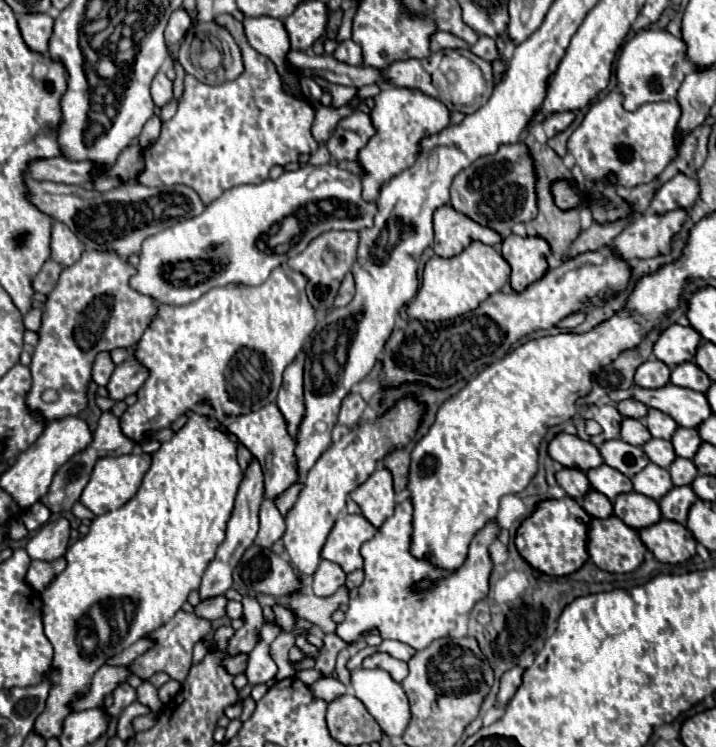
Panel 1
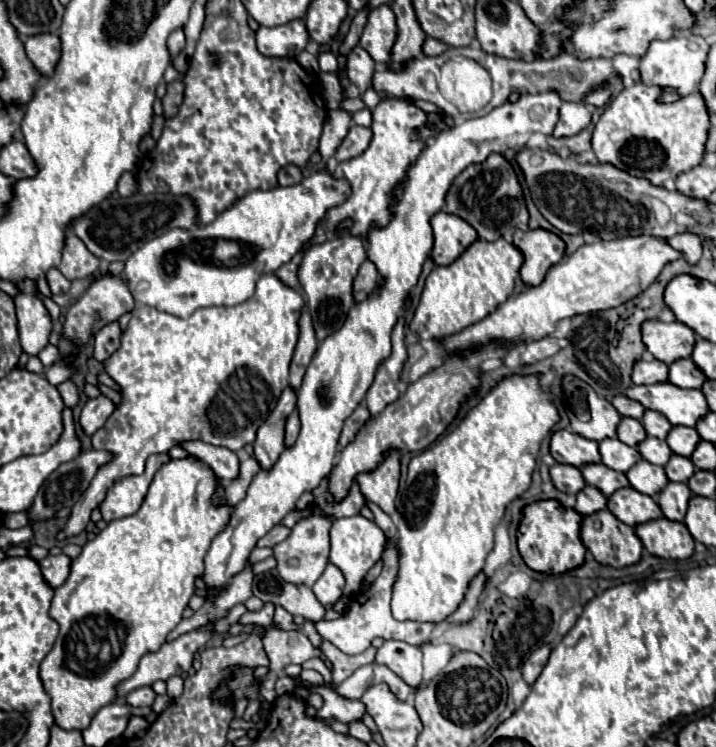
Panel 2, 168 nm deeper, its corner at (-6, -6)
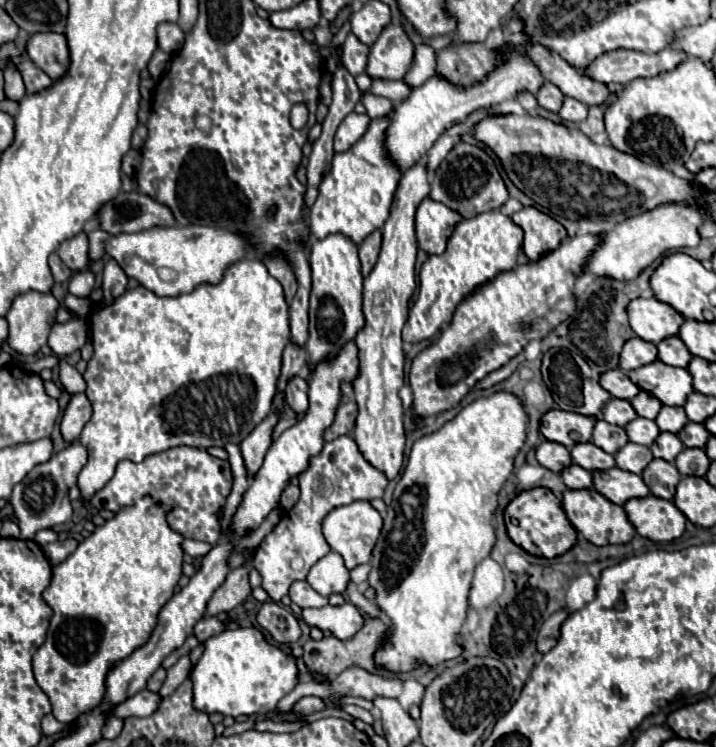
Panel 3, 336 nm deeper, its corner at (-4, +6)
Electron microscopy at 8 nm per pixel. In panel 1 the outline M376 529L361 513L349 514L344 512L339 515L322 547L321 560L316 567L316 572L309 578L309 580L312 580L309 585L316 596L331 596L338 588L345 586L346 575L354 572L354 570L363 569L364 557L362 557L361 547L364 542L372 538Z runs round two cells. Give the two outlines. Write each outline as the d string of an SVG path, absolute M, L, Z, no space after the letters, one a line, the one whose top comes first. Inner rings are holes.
M342 513L322 547L321 559L338 564L347 575L354 570L363 569L361 547L372 538L376 529L361 513Z
M321 559L316 567L316 572L309 578L312 580L309 585L316 596L331 596L338 588L345 586L346 575L338 564Z

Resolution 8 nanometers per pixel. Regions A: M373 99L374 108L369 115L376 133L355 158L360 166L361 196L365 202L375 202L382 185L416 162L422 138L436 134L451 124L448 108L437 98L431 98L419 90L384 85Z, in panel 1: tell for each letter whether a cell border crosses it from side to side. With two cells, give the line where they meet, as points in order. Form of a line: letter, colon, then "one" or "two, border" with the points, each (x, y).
A: one

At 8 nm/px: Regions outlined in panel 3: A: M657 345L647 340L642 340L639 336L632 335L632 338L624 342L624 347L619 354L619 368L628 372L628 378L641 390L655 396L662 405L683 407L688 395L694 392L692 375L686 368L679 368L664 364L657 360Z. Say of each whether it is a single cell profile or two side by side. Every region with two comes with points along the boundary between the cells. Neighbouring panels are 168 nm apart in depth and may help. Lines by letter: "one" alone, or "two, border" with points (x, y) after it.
A: two, border (656, 360), (654, 359), (649, 363), (627, 371)

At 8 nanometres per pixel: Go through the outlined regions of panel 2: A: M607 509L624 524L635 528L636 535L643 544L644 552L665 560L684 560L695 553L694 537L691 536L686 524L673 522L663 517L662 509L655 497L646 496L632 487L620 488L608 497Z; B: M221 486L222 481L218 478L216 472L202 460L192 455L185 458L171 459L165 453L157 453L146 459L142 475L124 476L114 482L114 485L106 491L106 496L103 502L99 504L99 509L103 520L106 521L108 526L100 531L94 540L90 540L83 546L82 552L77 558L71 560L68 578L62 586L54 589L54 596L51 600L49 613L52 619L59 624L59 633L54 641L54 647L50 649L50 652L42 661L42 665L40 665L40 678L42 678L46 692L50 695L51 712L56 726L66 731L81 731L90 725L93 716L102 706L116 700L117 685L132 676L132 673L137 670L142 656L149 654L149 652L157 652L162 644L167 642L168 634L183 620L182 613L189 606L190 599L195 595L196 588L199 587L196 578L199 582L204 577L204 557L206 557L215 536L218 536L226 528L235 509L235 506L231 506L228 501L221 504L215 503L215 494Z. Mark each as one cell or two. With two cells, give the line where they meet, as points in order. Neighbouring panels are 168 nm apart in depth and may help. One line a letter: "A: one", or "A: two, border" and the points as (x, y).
A: two, border (662, 517), (638, 523), (634, 527)
B: two, border (171, 459), (166, 461), (155, 472), (142, 502), (133, 513), (106, 522)

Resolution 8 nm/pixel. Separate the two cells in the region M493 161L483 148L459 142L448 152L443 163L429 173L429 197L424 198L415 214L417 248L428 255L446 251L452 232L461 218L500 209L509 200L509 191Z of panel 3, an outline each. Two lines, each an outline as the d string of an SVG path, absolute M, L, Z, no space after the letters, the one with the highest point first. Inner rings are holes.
M461 141L448 152L443 163L429 173L429 198L441 202L465 219L500 209L509 200L509 191L496 167L493 157L483 148Z
M427 197L420 202L415 214L417 248L428 255L439 255L446 251L452 232L461 216Z

